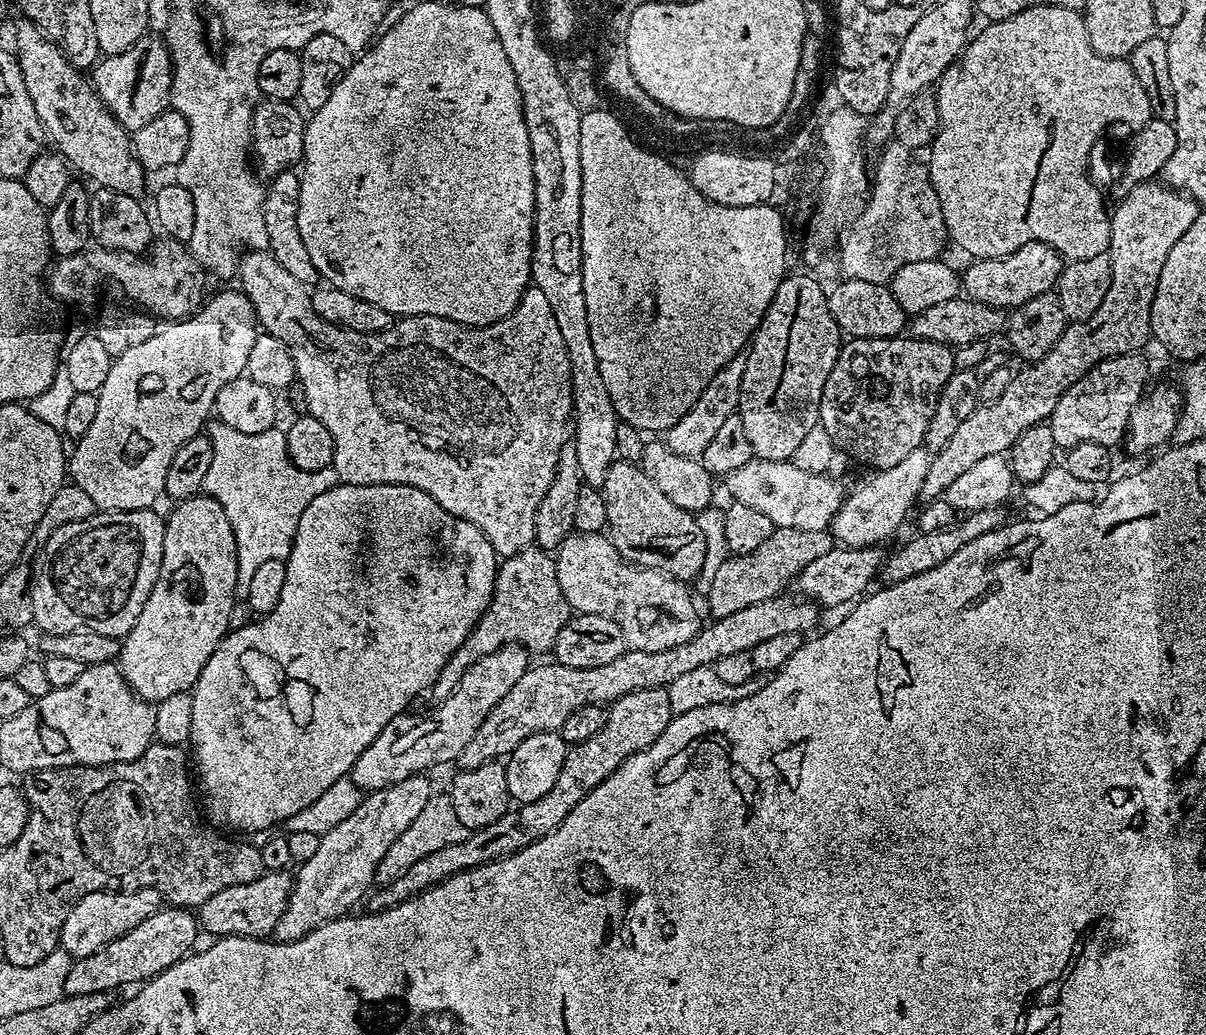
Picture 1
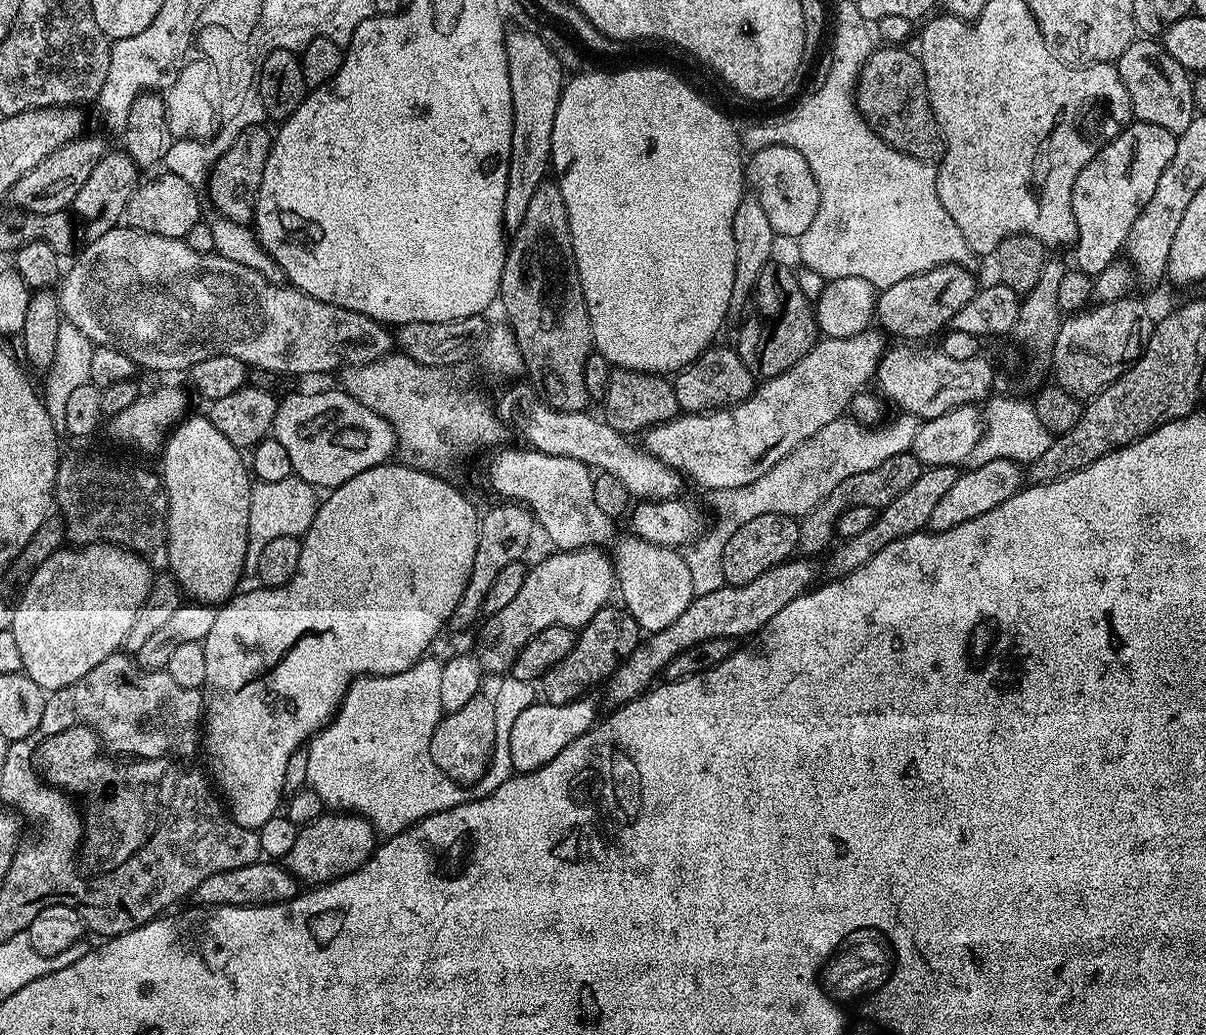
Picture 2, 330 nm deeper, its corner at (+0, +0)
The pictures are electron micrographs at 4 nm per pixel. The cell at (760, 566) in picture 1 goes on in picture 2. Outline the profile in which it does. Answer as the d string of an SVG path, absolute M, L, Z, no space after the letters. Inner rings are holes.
M903 452L894 454L894 458L882 462L882 466L874 466L874 470L846 478L846 482L837 486L817 508L812 509L799 521L799 551L804 554L822 551L831 540L834 540L836 520L849 504L870 504L877 510L885 508L887 504L894 502L894 498L898 498L898 494L905 492L920 477L921 471L922 465L919 458L913 456L911 452Z

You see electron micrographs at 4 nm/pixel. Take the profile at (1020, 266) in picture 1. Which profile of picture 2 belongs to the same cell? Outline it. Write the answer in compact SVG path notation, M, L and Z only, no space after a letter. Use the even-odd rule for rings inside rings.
M947 264L922 274L914 274L914 278L902 278L902 282L894 282L894 286L883 289L877 295L875 323L889 337L905 336L908 342L927 341L924 340L927 336L947 329L954 314L958 314L958 310L962 310L962 306L974 298L978 283L968 271L965 265Z

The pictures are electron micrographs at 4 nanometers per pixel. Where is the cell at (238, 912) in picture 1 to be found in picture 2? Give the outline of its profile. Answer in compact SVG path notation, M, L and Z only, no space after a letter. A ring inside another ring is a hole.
M329 811L312 824L300 828L298 838L286 858L286 867L297 881L308 886L329 884L364 865L378 847L378 834L363 816Z

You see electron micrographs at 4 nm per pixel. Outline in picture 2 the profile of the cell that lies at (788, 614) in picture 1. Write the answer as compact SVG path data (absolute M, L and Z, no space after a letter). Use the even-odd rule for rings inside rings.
M950 466L925 467L921 471L920 477L905 492L898 494L898 498L894 498L894 502L890 502L885 508L877 511L874 526L870 526L864 533L843 541L839 545L841 548L832 556L831 575L839 578L850 574L861 568L866 562L870 562L870 558L874 558L874 554L878 554L878 550L886 550L886 546L890 546L890 542L898 542L898 538L906 538L915 532L925 531L930 522L930 514L934 514L938 501L950 491L950 486L954 486L957 475L957 469Z

